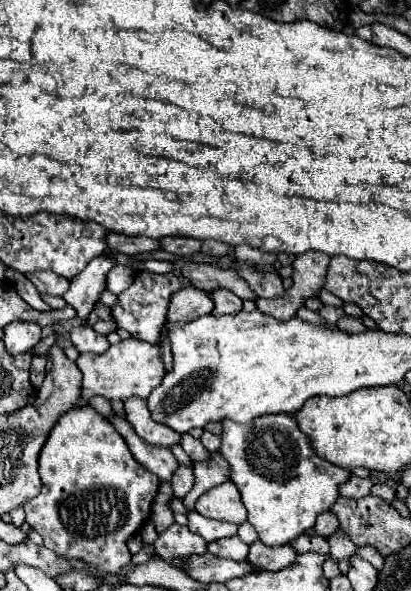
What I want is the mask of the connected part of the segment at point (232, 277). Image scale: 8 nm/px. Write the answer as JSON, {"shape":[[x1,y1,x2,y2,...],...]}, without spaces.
{"shape":[[185,265,181,269,183,277,187,277,191,281,193,287,197,289,203,289,207,293,211,293,213,289,219,289,219,287,225,287,225,289,231,289,237,293,237,297,241,299,257,299,257,295,249,289,247,281,243,281,233,269,215,269,211,265]]}

